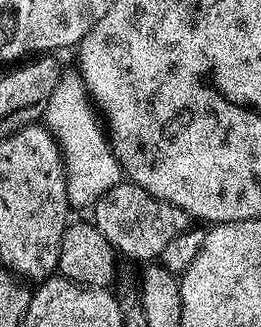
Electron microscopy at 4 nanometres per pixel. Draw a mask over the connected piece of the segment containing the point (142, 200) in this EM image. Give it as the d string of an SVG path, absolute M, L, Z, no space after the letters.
M131 182L116 184L105 196L98 198L90 209L90 215L91 223L95 224L102 238L106 238L106 242L110 242L110 246L115 248L121 257L129 256L132 260L144 260L143 262L155 261L162 254L162 250L166 250L166 242L170 242L170 238L178 238L178 234L190 227L189 216L178 210L178 206L146 194L142 186Z

